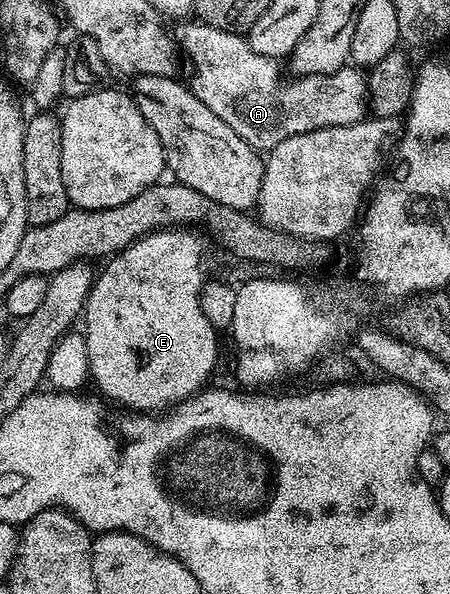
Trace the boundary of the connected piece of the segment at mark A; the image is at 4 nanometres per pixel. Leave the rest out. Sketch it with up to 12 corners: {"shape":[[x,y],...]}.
{"shape":[[203,23],[190,88],[256,150],[369,112],[359,68],[280,89],[277,62]]}

